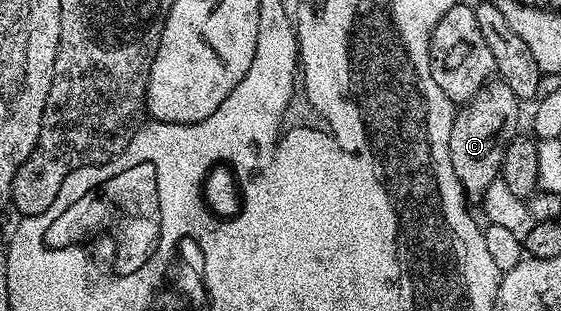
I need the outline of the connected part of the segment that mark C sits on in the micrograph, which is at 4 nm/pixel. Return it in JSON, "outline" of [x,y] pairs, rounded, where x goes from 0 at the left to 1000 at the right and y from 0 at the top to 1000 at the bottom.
{"outline":[[[879,251],[840,318],[820,338],[806,376],[800,405],[804,534],[811,534],[811,559],[838,659],[856,659],[868,598],[875,598],[875,585],[882,585],[893,563],[900,466],[923,421],[922,344],[925,325],[911,296],[911,277],[904,277],[891,251]]]}

